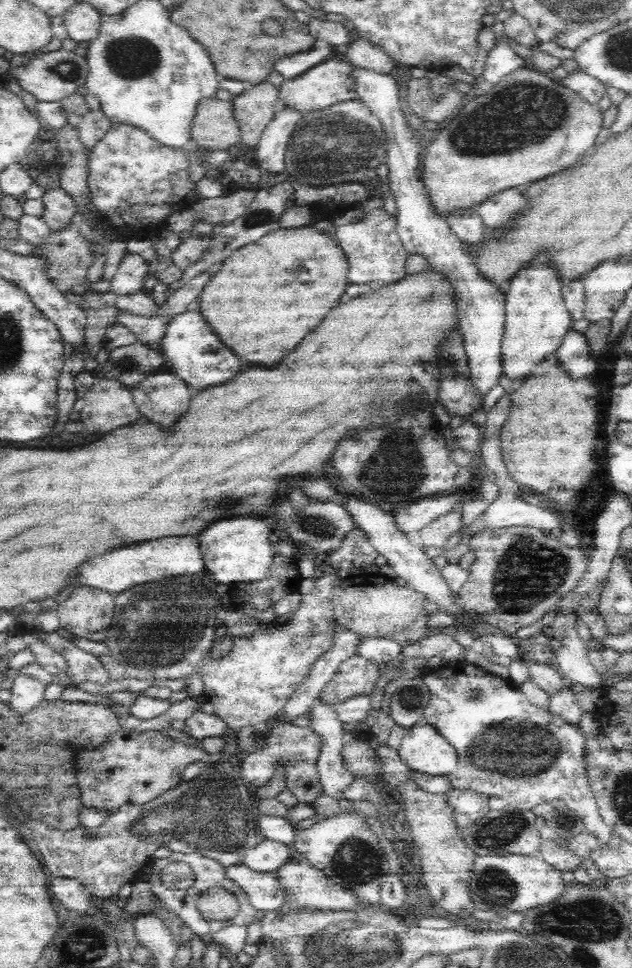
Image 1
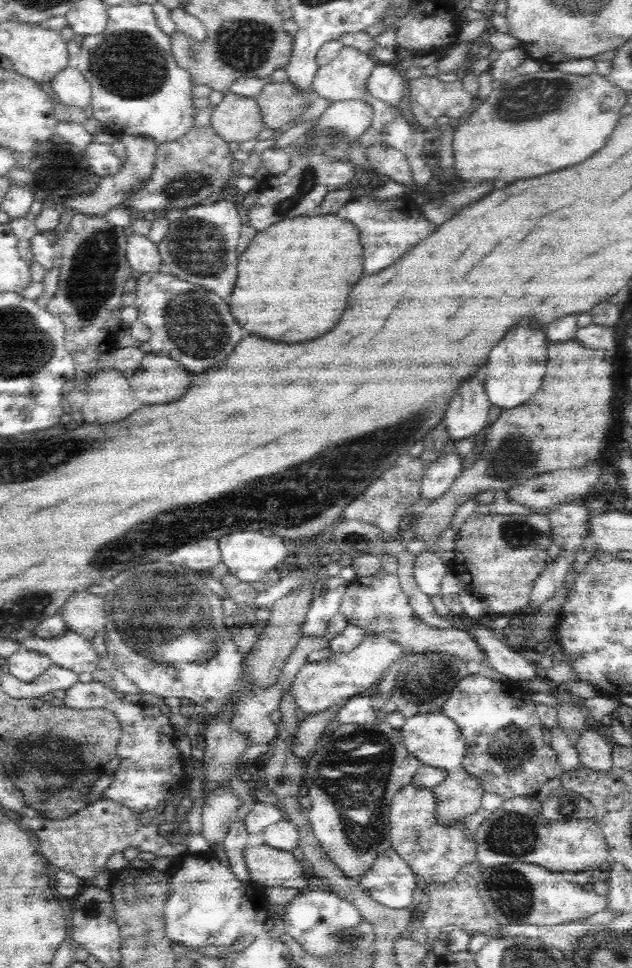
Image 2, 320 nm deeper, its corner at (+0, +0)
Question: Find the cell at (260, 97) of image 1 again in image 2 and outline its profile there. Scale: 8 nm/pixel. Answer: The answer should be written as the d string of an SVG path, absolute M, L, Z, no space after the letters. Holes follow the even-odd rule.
M289 80L265 84L262 92L255 98L267 128L276 131L280 126L295 120L303 110L318 98L311 86L297 88Z

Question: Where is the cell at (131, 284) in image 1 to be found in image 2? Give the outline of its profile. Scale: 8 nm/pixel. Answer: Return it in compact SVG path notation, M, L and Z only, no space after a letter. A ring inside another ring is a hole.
M129 228L126 233L128 263L135 275L157 272L165 267L158 245L148 235L136 234Z

